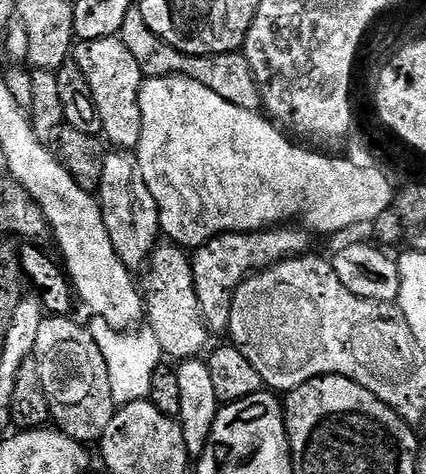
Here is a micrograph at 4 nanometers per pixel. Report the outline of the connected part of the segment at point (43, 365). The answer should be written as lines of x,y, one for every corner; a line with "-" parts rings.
45,316
39,328
37,345
33,349
32,357
38,367
38,379
50,403
50,418
55,428
70,439
81,443
99,442
118,406
114,399
114,391
110,391
110,371
106,367
106,359
102,359
102,351
98,351
98,343
94,343
91,328
84,326
83,329
72,317

